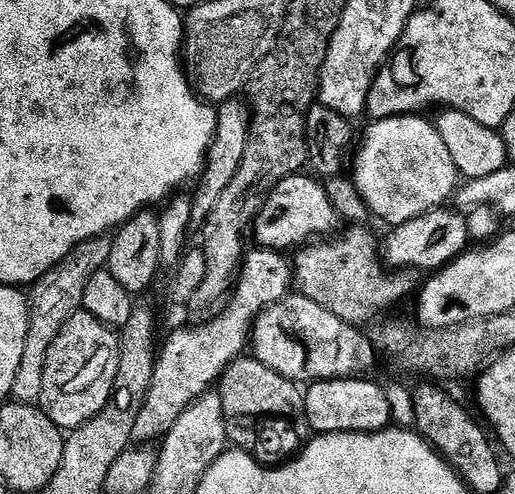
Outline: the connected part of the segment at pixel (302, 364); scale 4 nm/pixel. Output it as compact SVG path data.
M300 292L274 306L268 306L256 322L251 335L251 354L267 368L279 372L298 384L326 382L332 378L355 378L368 375L377 360L369 338L358 327L339 320L335 312L327 312L323 304L304 298Z

